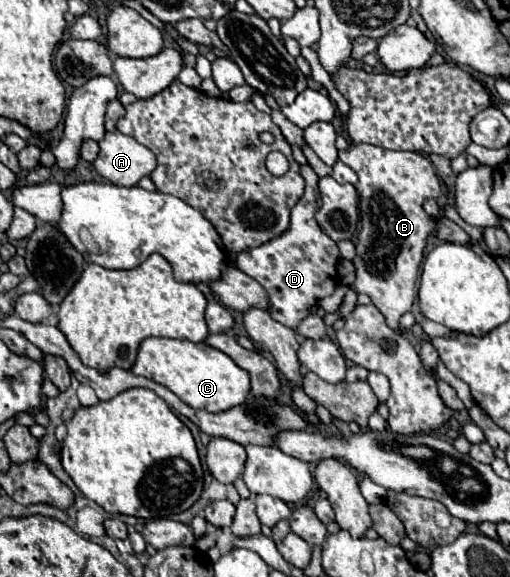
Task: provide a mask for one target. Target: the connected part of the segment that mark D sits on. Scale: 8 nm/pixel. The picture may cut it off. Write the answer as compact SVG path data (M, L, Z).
M302 165L302 177L306 179L306 191L292 209L290 229L280 237L238 253L236 265L246 275L256 279L270 295L270 315L290 327L296 329L298 323L312 313L318 301L326 295L332 295L336 289L336 265L340 259L338 245L318 227L314 213L318 209L316 195L318 195L318 175L310 165Z

